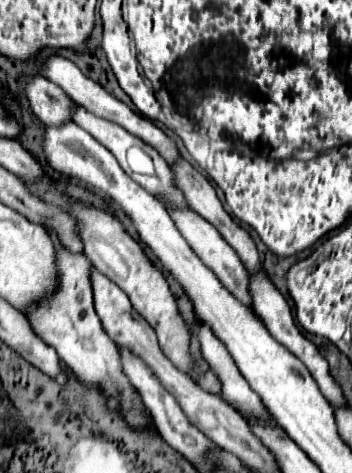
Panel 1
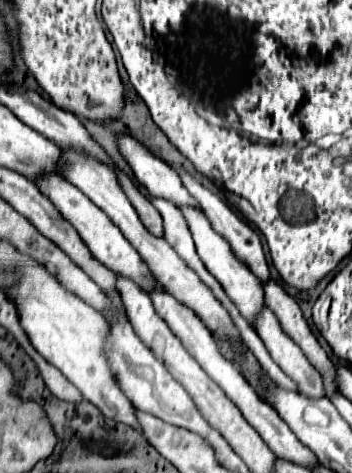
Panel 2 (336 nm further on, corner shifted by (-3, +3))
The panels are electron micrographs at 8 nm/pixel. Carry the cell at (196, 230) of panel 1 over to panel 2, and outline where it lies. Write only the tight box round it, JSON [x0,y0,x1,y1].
[257,309,325,399]

